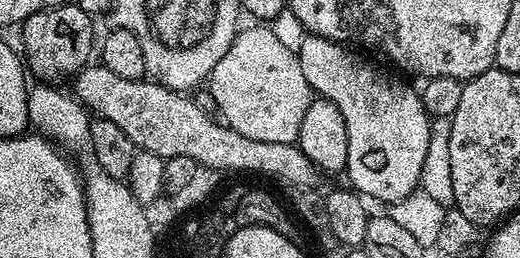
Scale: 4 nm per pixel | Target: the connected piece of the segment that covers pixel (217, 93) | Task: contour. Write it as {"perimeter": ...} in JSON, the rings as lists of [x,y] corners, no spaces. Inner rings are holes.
{"perimeter":[[[260,23],[252,27],[241,28],[235,34],[224,58],[213,68],[208,78],[210,93],[222,113],[223,122],[245,138],[256,139],[257,142],[295,144],[298,140],[300,123],[303,122],[304,111],[312,100],[310,84],[304,79],[303,68],[300,67],[298,54],[277,41],[271,26]]]}

